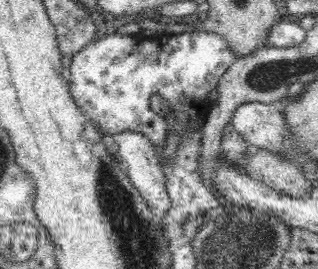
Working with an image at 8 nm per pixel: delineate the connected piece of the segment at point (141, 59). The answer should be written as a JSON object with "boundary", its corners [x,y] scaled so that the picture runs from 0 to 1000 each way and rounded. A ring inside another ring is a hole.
{"boundary":[[[616,108],[569,126],[491,123],[472,145],[368,119],[340,126],[283,152],[208,230],[223,268],[223,353],[324,502],[355,513],[396,483],[447,494],[478,528],[491,569],[513,550],[535,491],[566,491],[579,506],[553,591],[513,625],[538,758],[528,784],[506,796],[509,844],[535,907],[579,874],[579,829],[604,799],[657,796],[698,770],[629,665],[632,457],[676,379],[654,372],[654,346],[686,331],[704,271],[739,223],[723,164],[698,130]],[[484,353],[541,394],[541,442],[519,442],[506,420],[472,405],[472,364]]]}

